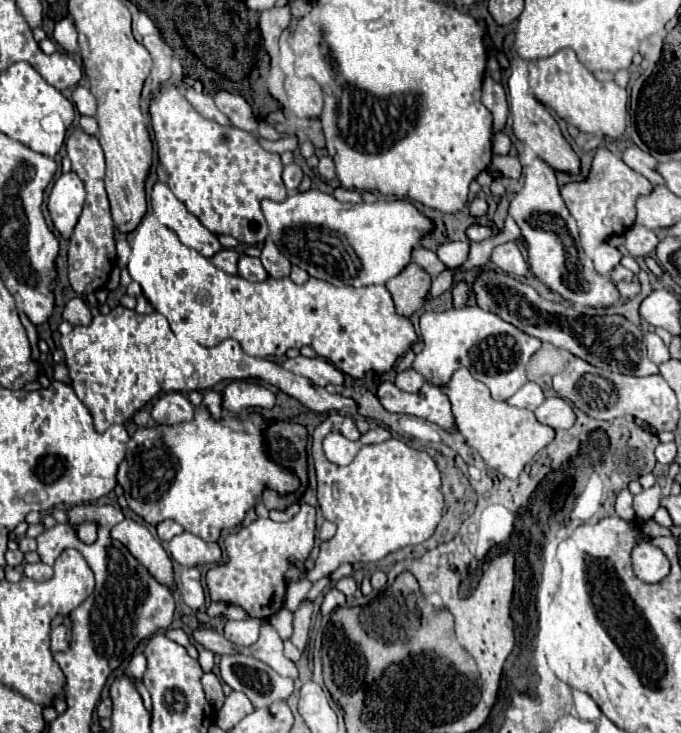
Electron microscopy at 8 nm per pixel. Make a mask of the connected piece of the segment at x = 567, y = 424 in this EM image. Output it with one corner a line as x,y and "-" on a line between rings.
560,397
546,399
536,409
536,417
538,417
540,423
550,425
554,429
570,429
576,423
576,413
574,413
572,405
566,399
560,399

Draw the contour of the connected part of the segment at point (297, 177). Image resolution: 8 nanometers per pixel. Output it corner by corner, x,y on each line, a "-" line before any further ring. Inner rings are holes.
290,163
290,165
284,167
282,179
284,179
284,185
286,185
286,189
288,189
290,193
296,191
296,187
298,187
300,181
302,181
302,177
304,177
304,173
302,173
302,169
300,169
296,163

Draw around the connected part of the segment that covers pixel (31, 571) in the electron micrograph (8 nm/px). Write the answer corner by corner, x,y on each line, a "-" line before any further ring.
28,563
24,567
24,575
34,581
48,581
52,577
52,567
46,563

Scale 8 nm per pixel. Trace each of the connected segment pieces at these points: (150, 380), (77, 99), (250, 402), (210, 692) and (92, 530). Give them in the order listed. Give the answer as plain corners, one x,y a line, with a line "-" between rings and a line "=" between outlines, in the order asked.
116,307
108,315
96,315
90,325
75,326
70,333
61,335
60,346
72,377
72,387
78,399
86,403
98,433
104,433
110,425
126,423
158,393
202,391
232,379
262,379
316,413
356,407
352,399
332,395
324,387
314,387
308,379
282,371
282,367
270,359
246,355
236,339
226,339
212,349
202,349
202,353
182,351
166,317
156,311
140,315
132,309
=
78,85
78,87
74,89
74,93
72,93
72,101
76,103
76,107
78,107
78,111
80,111
82,115
94,115
94,111
96,111
96,101
94,101
94,95
90,93
88,87
=
232,381
224,389
222,397
224,397
222,407
228,409
230,413
240,413
242,409
248,407
272,409
276,403
276,397
270,389
266,389
262,383
252,383
252,381
=
204,673
202,685
204,685
204,693
206,693
208,703
214,705
216,709
220,709
222,703
224,703
224,699
226,699
226,695
224,695
224,691
222,691
222,685
220,685
218,677
216,677
214,673
=
86,521
86,523
78,523
78,525
72,525
74,527
74,531
76,531
76,537
82,541
82,543
86,543
86,545
90,545
90,543
94,543
96,541
96,533
98,533
98,525
94,523
94,521

